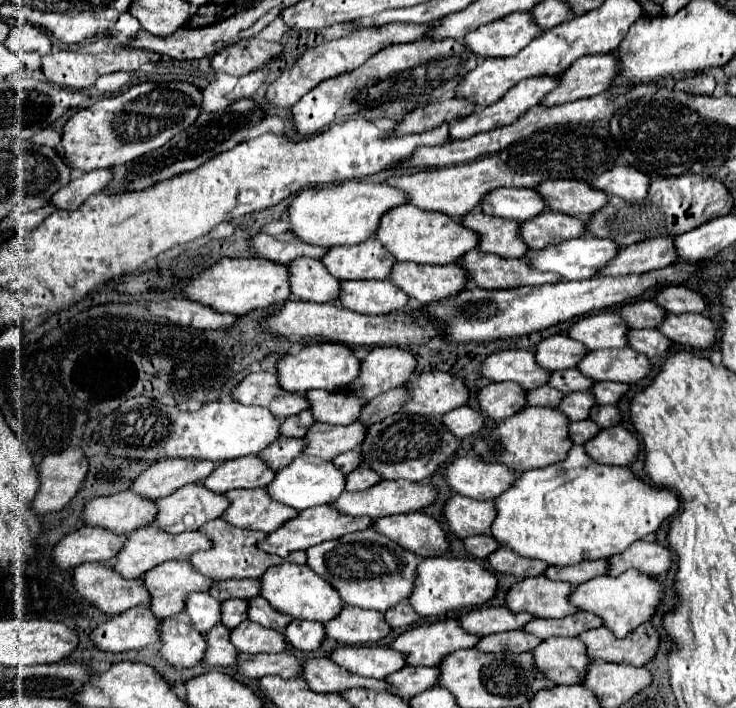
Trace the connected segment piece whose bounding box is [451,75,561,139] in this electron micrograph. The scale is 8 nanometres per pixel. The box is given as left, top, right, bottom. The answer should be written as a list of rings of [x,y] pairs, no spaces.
[[[561,75],[557,77],[529,77],[525,81],[521,81],[521,85],[515,85],[505,97],[501,97],[501,101],[497,101],[497,105],[489,105],[489,109],[481,109],[481,111],[475,111],[459,121],[453,121],[453,127],[451,127],[451,137],[453,139],[469,139],[481,131],[491,131],[491,129],[497,129],[501,125],[509,125],[513,121],[517,121],[519,117],[525,115],[525,111],[529,111],[533,105],[539,105],[543,101],[543,97],[547,93],[551,93],[557,83],[561,81]]]

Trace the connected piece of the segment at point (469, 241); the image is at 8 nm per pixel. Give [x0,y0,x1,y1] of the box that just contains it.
[373,205,477,265]

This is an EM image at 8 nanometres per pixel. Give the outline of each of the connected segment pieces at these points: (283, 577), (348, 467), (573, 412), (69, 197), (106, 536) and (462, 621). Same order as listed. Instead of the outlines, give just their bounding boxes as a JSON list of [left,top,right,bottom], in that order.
[[259,563,343,623],[331,451,361,473],[559,391,593,421],[51,169,113,209],[51,527,127,569],[457,607,533,635]]

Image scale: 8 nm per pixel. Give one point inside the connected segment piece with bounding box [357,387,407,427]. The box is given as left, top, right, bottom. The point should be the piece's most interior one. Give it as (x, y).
(377, 409)

